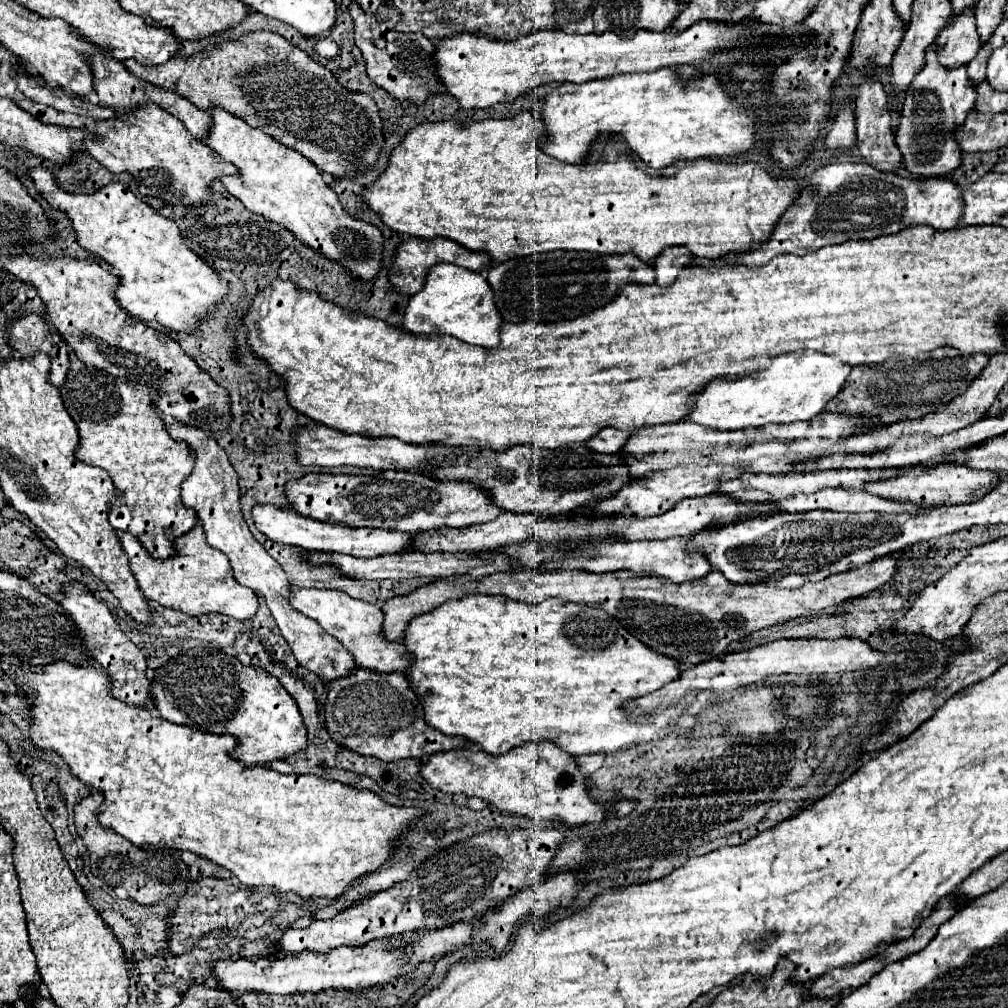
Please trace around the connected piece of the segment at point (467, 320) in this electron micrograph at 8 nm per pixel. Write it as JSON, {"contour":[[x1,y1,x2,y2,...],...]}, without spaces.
{"contour":[[436,264,426,276,424,288,410,298,404,316,404,328,412,334,434,336,448,334,462,342,494,348,500,342,500,330,504,320,492,302,492,288,478,272,460,268,456,264]]}

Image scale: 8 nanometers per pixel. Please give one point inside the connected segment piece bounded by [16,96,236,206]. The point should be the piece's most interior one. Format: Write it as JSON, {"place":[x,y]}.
{"place":[148,143]}

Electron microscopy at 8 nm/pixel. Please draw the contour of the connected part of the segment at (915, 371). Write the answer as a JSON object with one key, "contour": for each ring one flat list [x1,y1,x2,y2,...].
{"contour":[[944,346,936,348,920,358,898,362,888,360,886,364,874,366,856,366,852,368,848,382,840,390,840,394,826,406,828,412,850,412,850,414,866,414,874,416,878,424,892,424,898,420,918,418,934,412,942,404,946,404,956,394,964,392,968,384,980,374,986,366,986,354,960,354,960,350]]}

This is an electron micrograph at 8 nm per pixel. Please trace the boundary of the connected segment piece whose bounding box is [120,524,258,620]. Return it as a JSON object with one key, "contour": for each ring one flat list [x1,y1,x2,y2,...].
{"contour":[[194,526,190,532,184,536,176,538,174,546,178,556,176,558,166,558,166,560,156,560,152,558,132,534,120,534,122,548,128,552,132,572,146,594,152,602,168,608,182,610,190,616,200,616,200,614,212,614,220,612,236,620,248,620,252,614,258,610,258,594,254,590,248,590,246,586,240,586,234,576,232,576,232,566,228,562,228,556,224,552,208,546,206,536,202,526]]}

